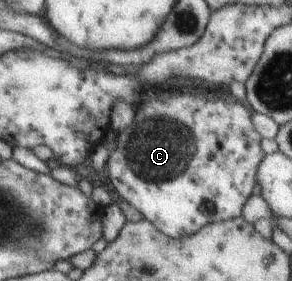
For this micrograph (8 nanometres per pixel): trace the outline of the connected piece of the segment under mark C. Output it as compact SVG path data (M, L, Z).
M211 88L207 91L207 95L203 93L184 93L177 92L173 95L161 95L161 97L155 97L155 95L149 95L134 108L135 119L133 119L133 125L125 131L117 132L117 138L115 141L116 148L109 153L107 160L107 169L109 169L109 181L113 184L117 193L123 197L123 199L130 203L137 211L141 212L144 219L150 221L155 227L162 231L165 235L172 237L173 239L185 239L194 233L197 233L204 225L209 225L215 222L226 222L232 219L237 219L243 213L243 207L251 194L253 193L253 187L255 187L257 169L259 169L259 163L263 159L264 153L261 150L259 143L262 137L255 131L252 119L255 117L253 110L246 102L237 100L229 89L215 89Z

